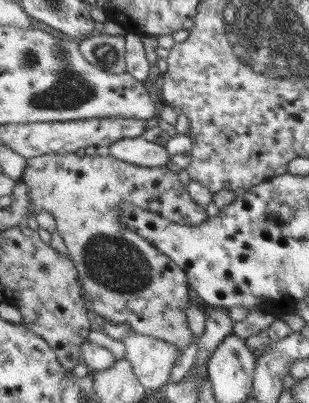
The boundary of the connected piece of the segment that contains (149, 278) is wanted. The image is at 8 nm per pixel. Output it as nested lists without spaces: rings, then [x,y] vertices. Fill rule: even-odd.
[[[67,152],[67,154],[45,154],[41,156],[36,156],[27,159],[26,167],[24,168],[21,181],[27,186],[28,196],[30,197],[29,206],[29,218],[33,218],[36,214],[39,214],[41,210],[49,212],[51,216],[55,219],[57,234],[63,238],[63,242],[68,250],[68,257],[73,262],[81,281],[81,287],[83,287],[83,304],[86,305],[87,310],[94,310],[99,316],[103,317],[107,322],[112,324],[127,324],[132,332],[137,332],[138,334],[143,334],[145,336],[153,336],[155,339],[161,339],[171,346],[175,346],[177,350],[184,351],[191,341],[194,339],[194,335],[188,328],[187,314],[185,314],[185,307],[195,301],[195,297],[191,291],[188,284],[187,274],[177,266],[169,256],[163,254],[158,248],[155,248],[151,242],[141,238],[139,234],[135,234],[133,230],[129,230],[127,226],[123,228],[123,224],[119,222],[119,215],[121,215],[121,210],[119,210],[119,204],[123,202],[129,202],[130,204],[137,205],[139,208],[143,208],[149,212],[157,213],[160,217],[165,217],[167,220],[182,225],[199,225],[203,224],[203,221],[207,218],[205,213],[205,208],[199,204],[196,204],[188,194],[185,186],[180,182],[177,177],[177,173],[170,170],[167,166],[161,168],[147,168],[137,166],[135,164],[123,162],[115,158],[115,156],[100,156],[93,155],[80,157],[76,153]]]

